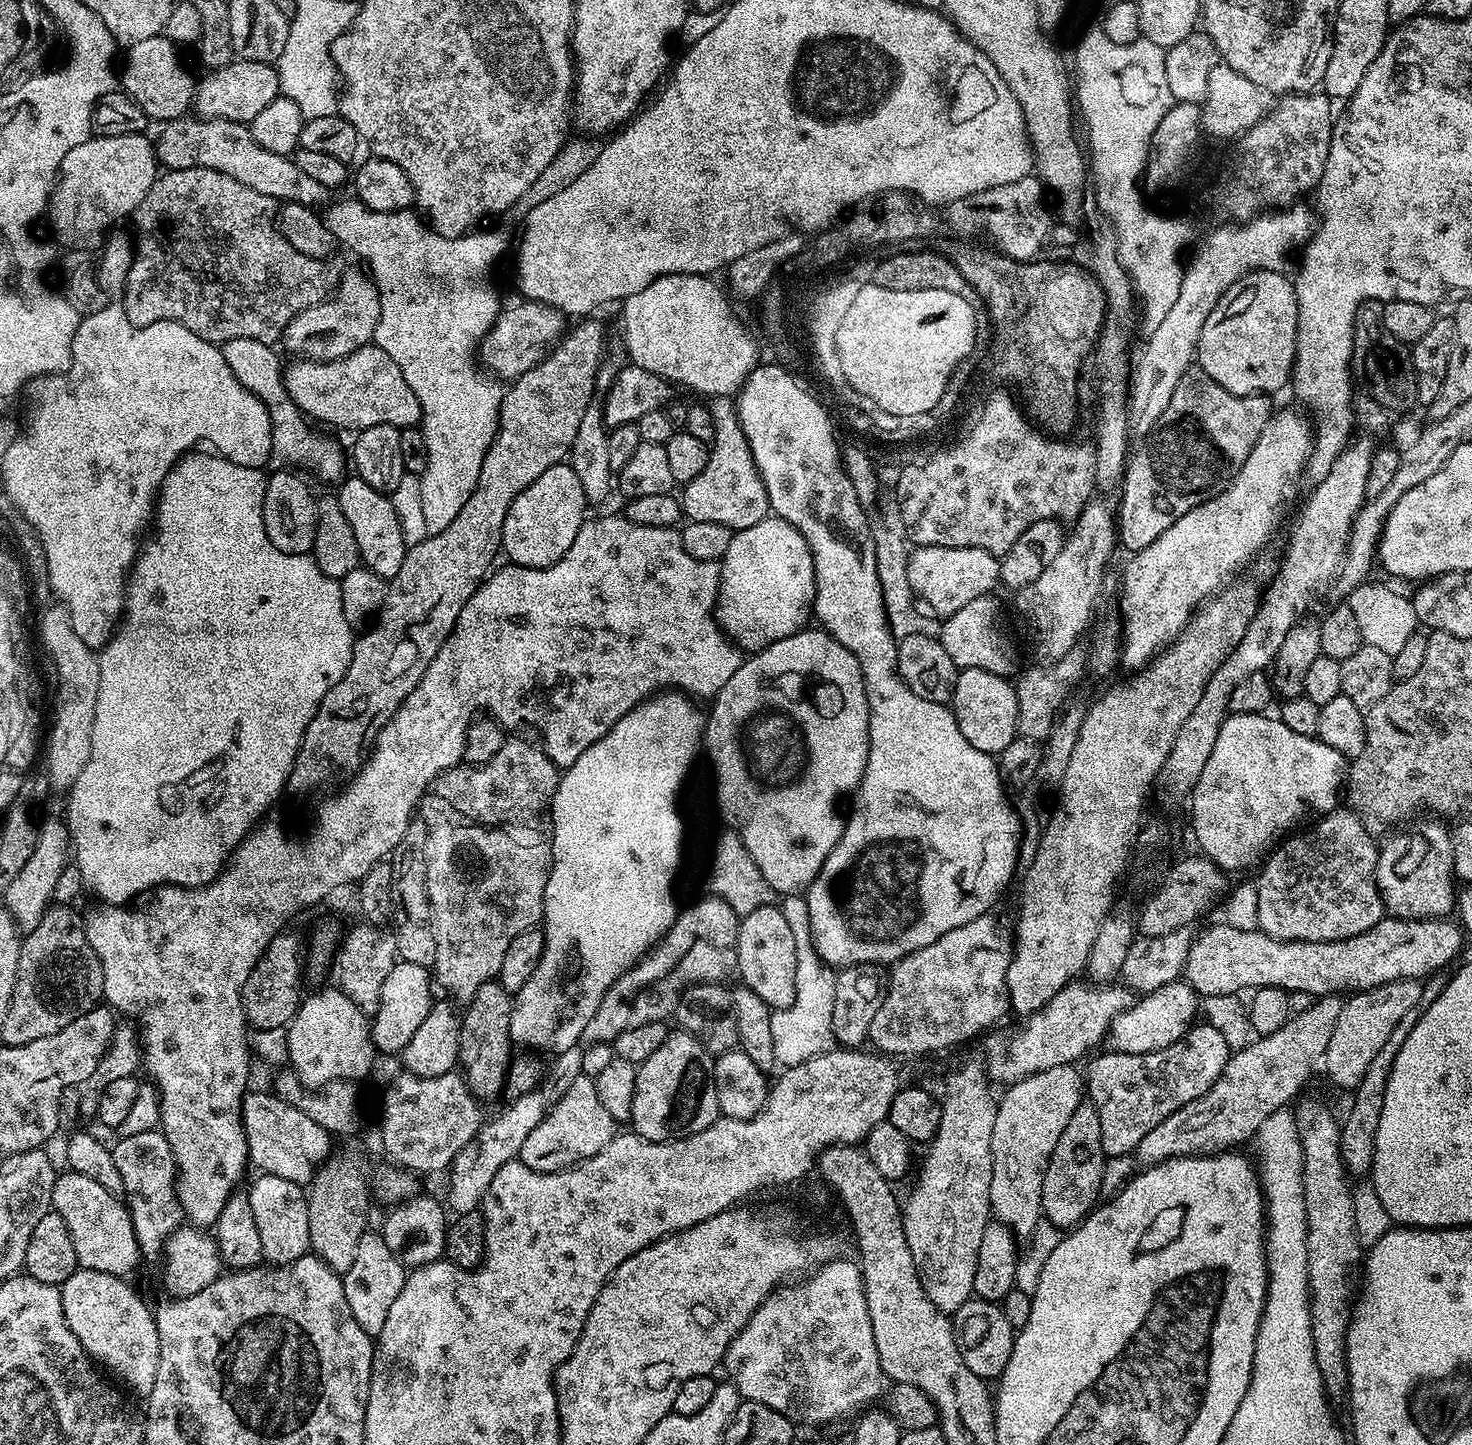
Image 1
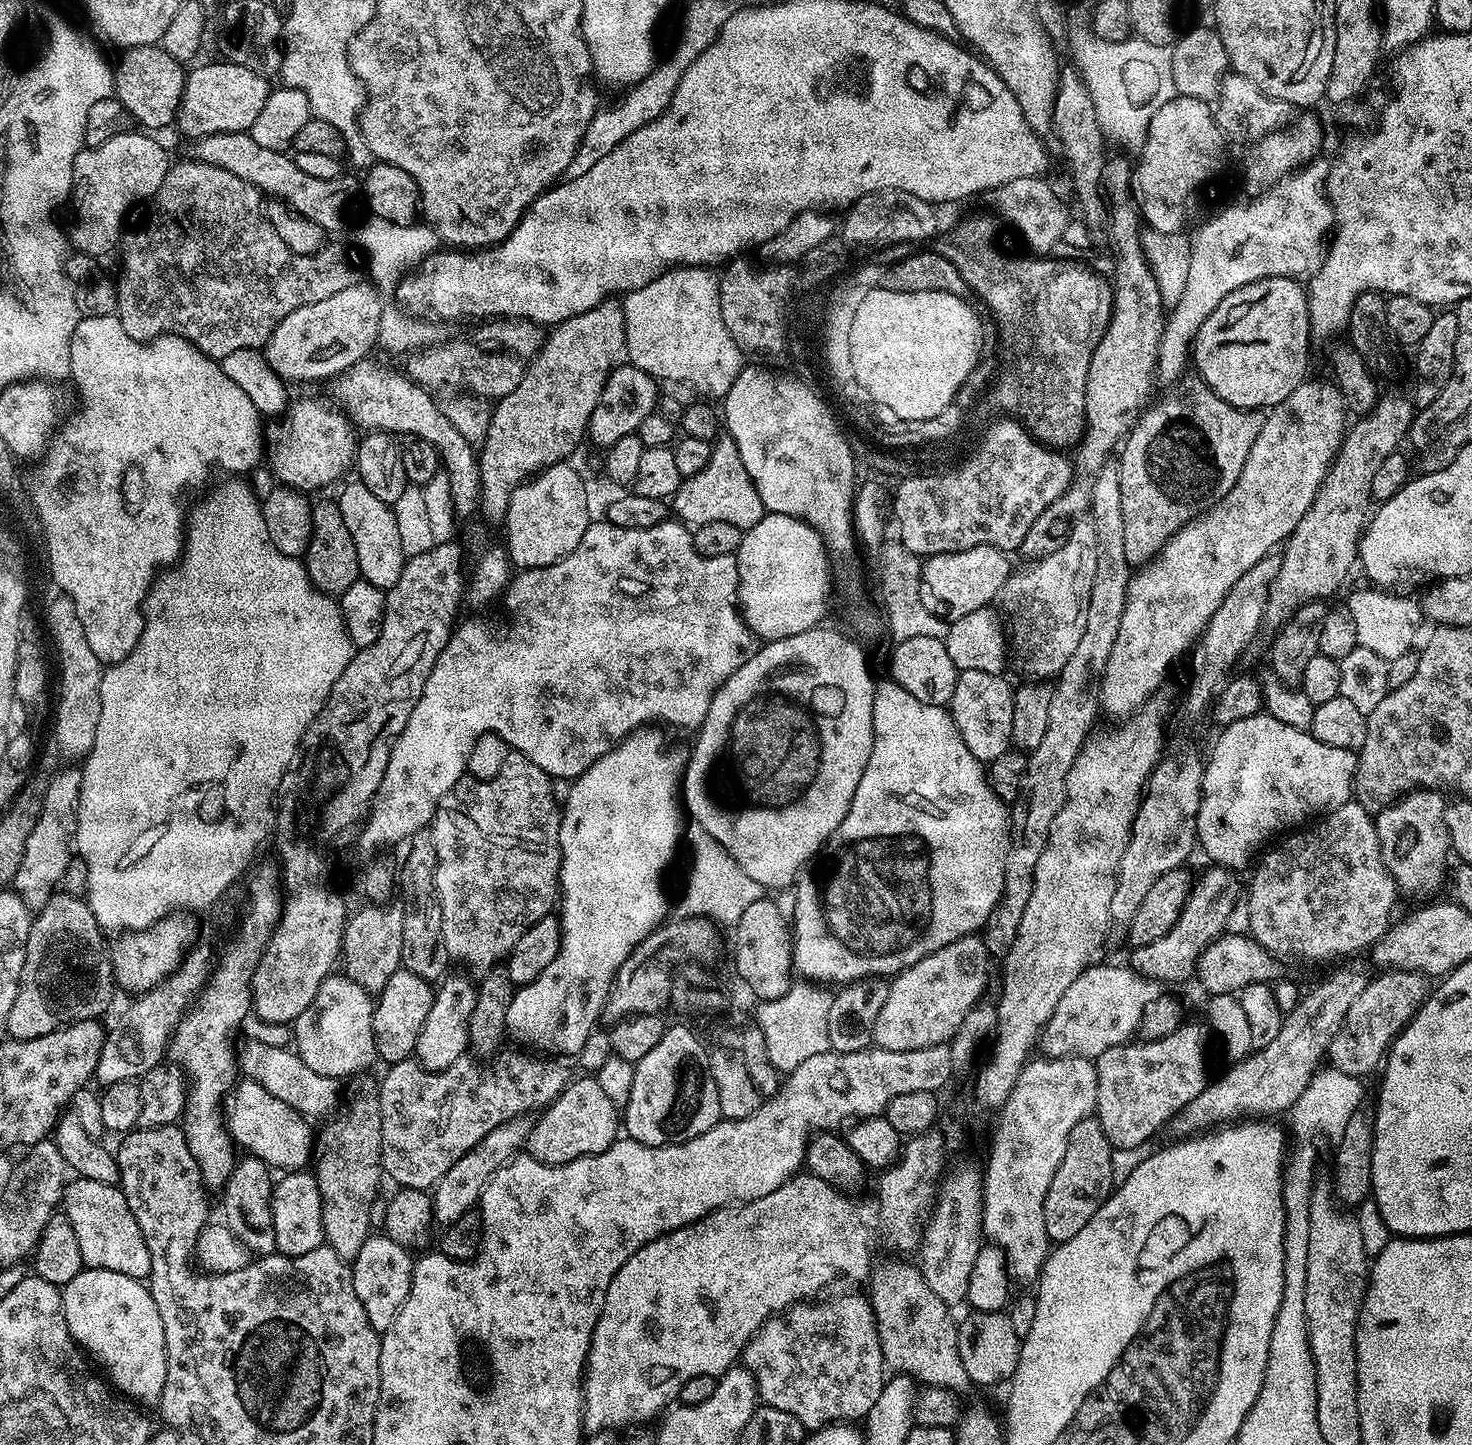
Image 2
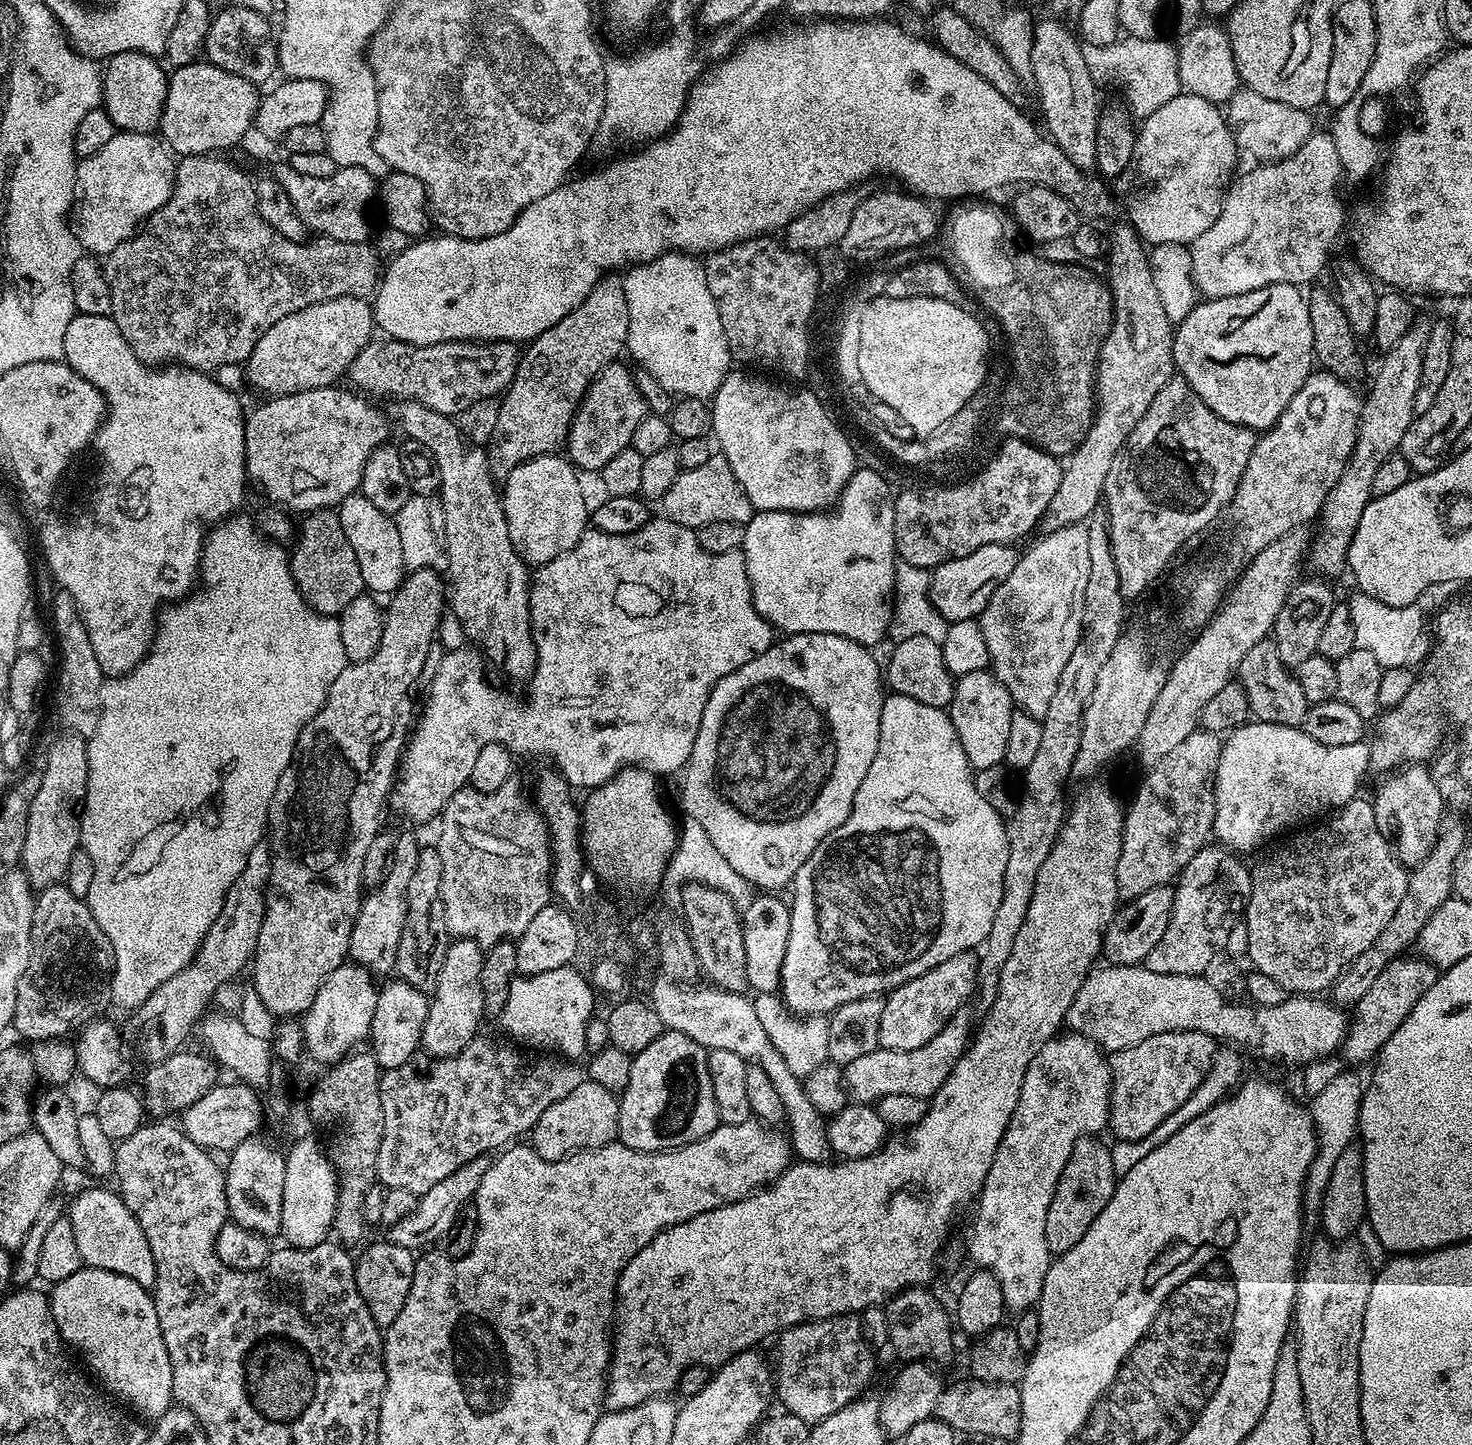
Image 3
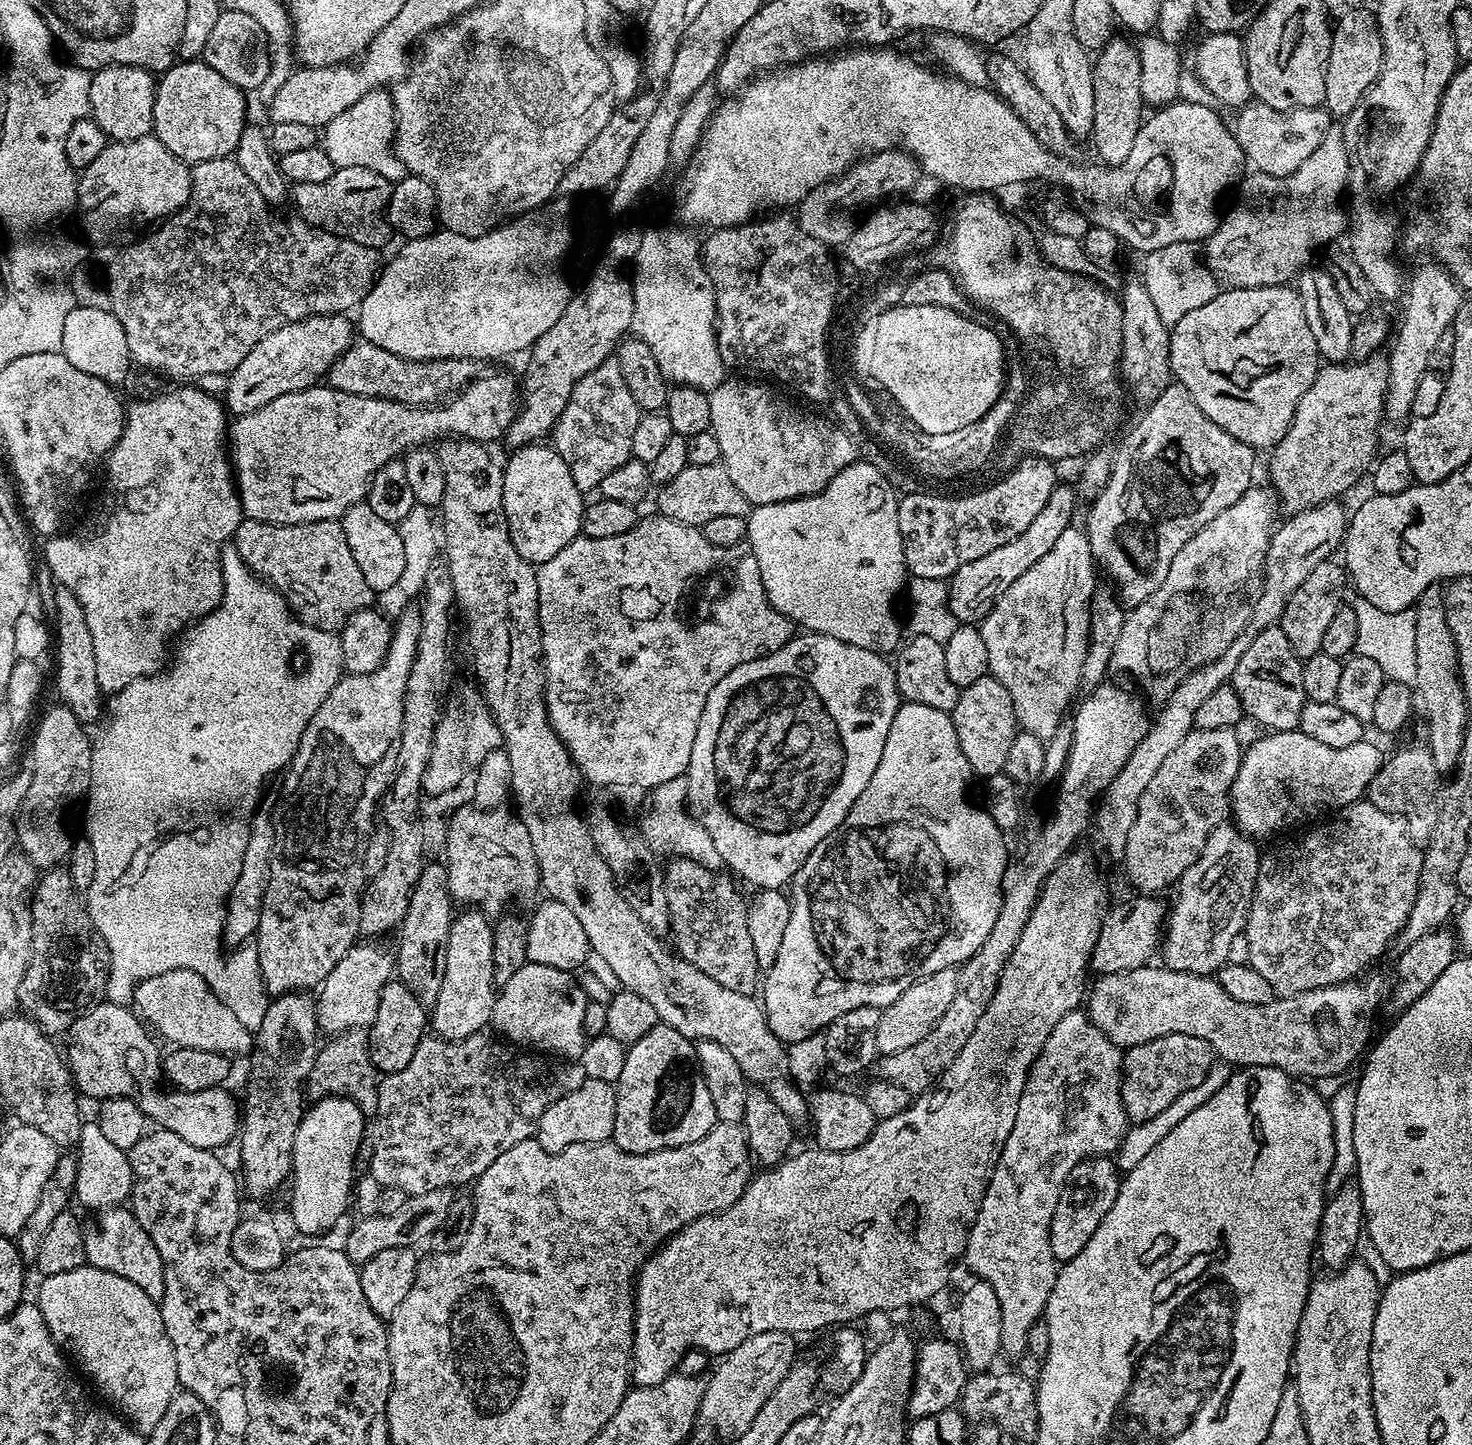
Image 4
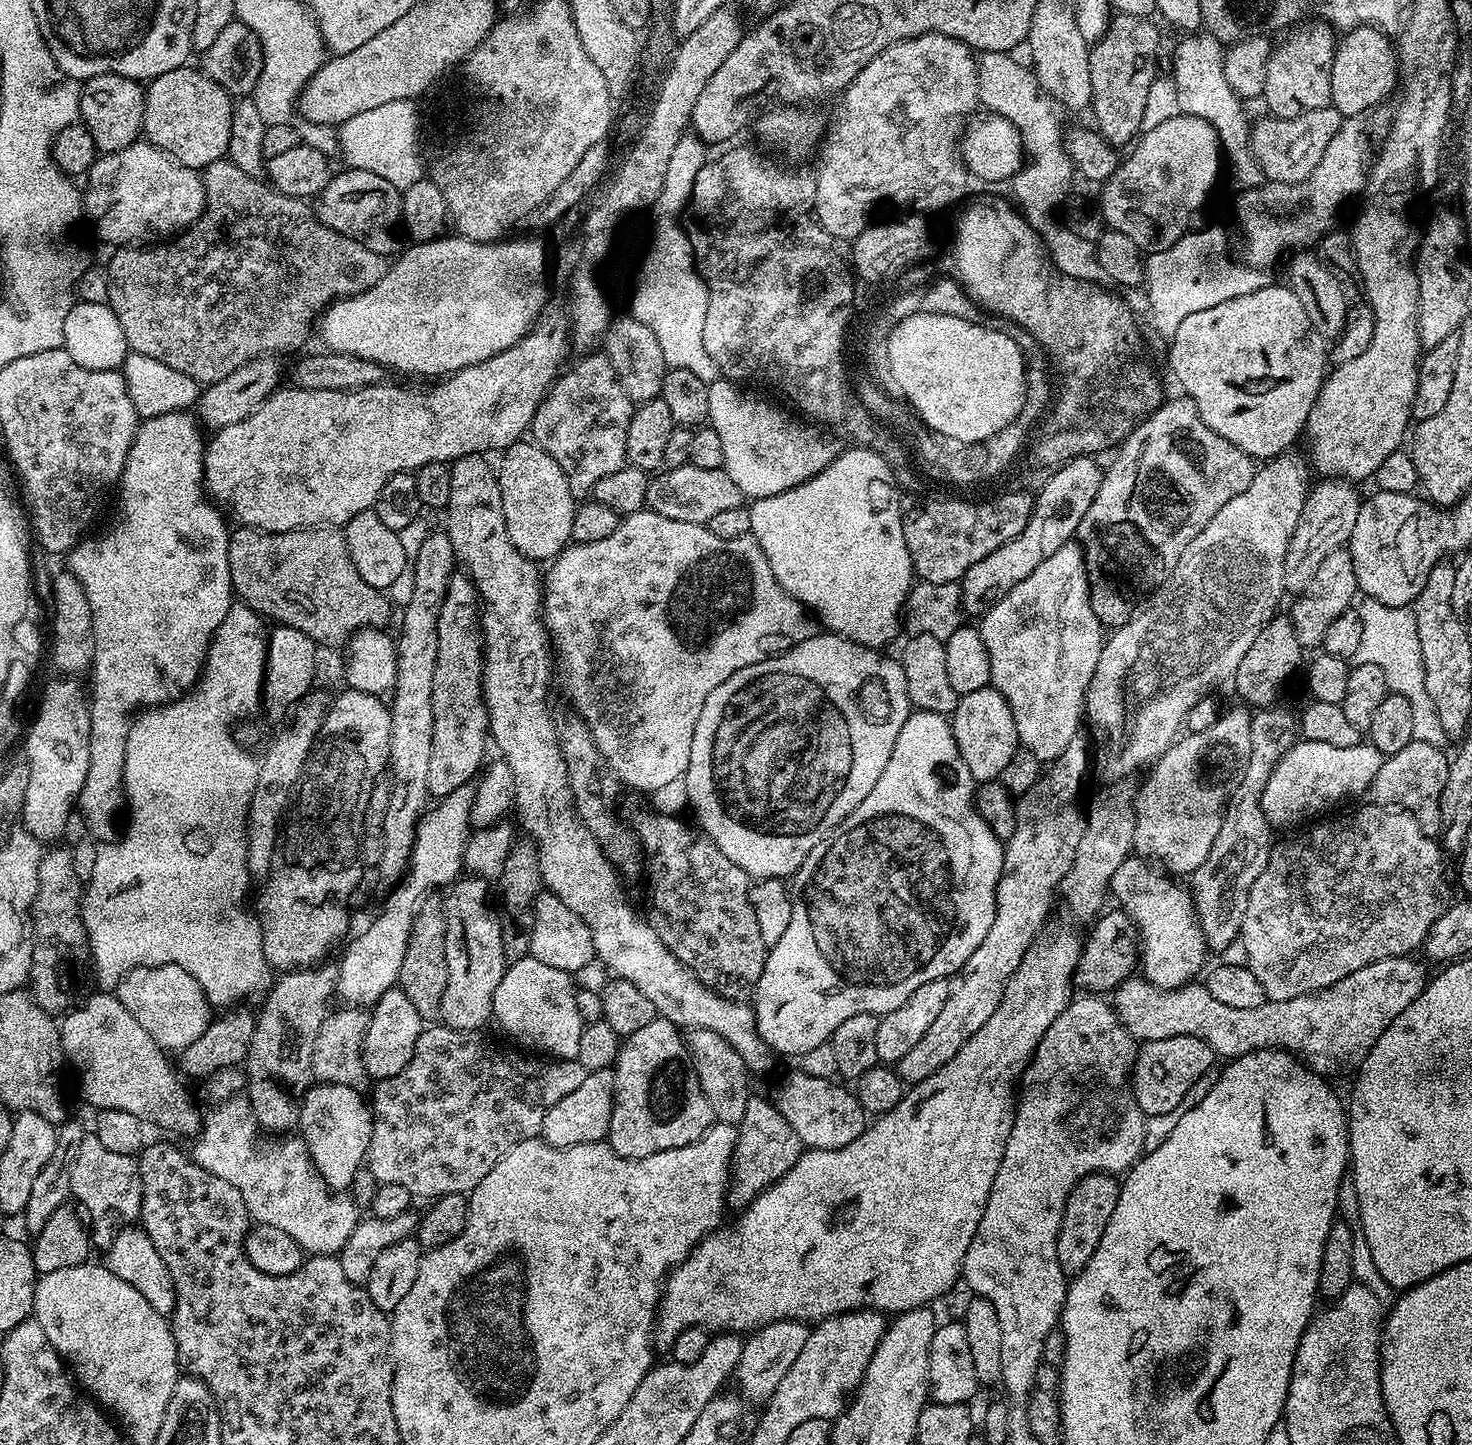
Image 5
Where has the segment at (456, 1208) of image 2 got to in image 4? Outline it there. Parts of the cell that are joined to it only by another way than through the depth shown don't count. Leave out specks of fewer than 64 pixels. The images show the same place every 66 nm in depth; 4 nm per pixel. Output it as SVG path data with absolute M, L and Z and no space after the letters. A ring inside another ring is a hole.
M439 1188L426 1190L421 1196L409 1196L403 1206L395 1214L373 1214L364 1216L348 1232L348 1237L342 1241L344 1252L359 1266L370 1262L374 1254L391 1248L410 1248L420 1246L427 1236L437 1232L447 1223L448 1211L454 1199L453 1189Z

